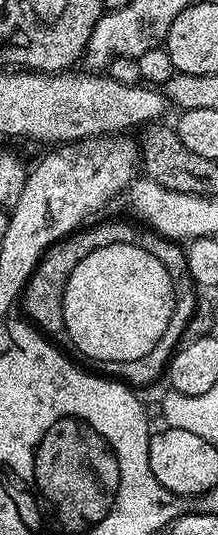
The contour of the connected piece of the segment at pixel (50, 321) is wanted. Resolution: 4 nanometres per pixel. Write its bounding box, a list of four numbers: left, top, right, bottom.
[21,219,197,388]

